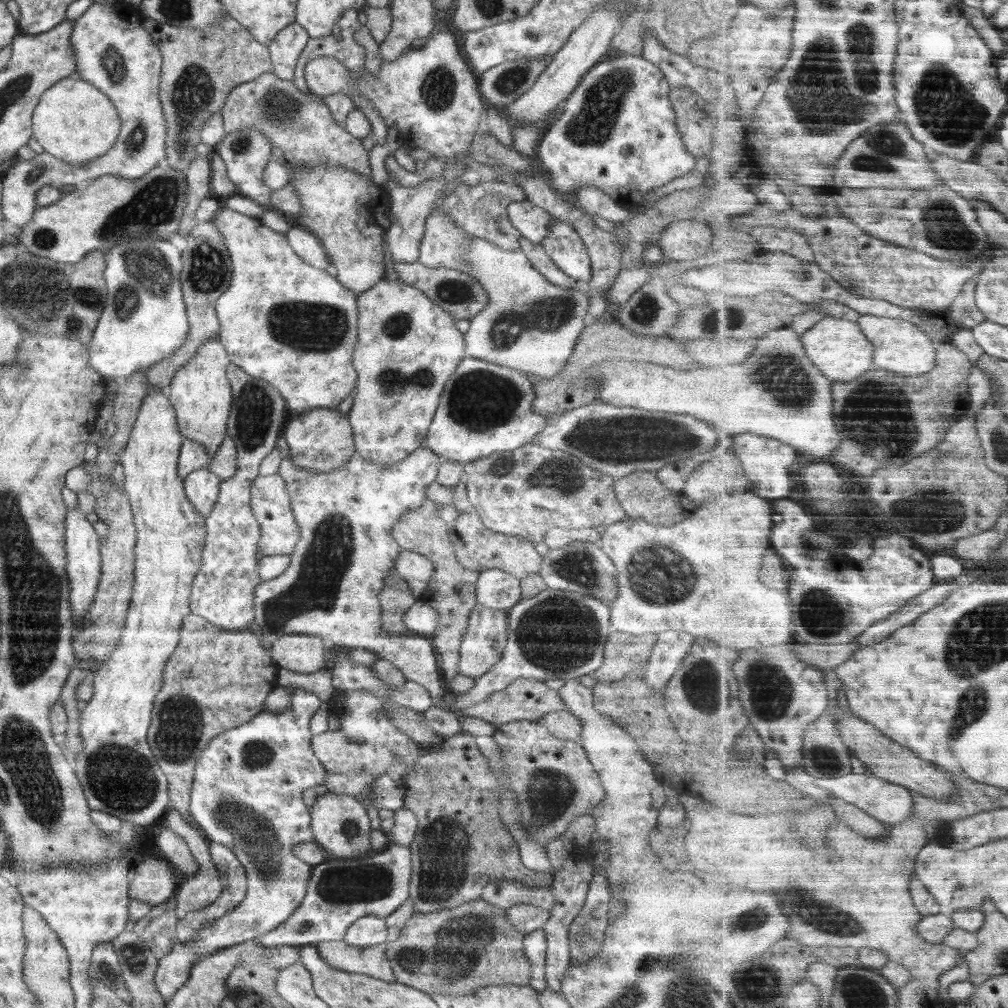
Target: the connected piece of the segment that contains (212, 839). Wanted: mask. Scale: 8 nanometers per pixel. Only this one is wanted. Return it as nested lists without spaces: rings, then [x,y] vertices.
[[[291,684],[288,687],[290,695],[290,704],[287,710],[281,710],[278,712],[272,712],[271,710],[262,710],[256,716],[253,716],[246,724],[242,724],[240,727],[229,729],[228,731],[218,734],[210,743],[207,748],[201,751],[201,755],[198,757],[194,766],[195,775],[190,789],[190,804],[189,814],[193,818],[193,821],[200,828],[200,832],[204,835],[208,843],[216,843],[224,845],[229,848],[240,861],[242,868],[245,870],[247,877],[247,893],[244,900],[232,911],[221,916],[218,920],[215,920],[212,924],[207,924],[204,928],[201,928],[195,933],[195,938],[191,942],[185,942],[182,944],[177,943],[172,947],[172,950],[158,961],[156,976],[154,984],[158,989],[158,992],[163,996],[166,1003],[176,994],[176,991],[188,980],[190,976],[192,966],[194,966],[200,959],[211,954],[211,952],[219,951],[220,949],[231,947],[235,944],[242,944],[247,940],[252,940],[261,934],[270,932],[273,928],[280,926],[287,918],[292,916],[292,913],[302,904],[304,897],[307,893],[307,884],[310,880],[313,866],[306,864],[303,860],[300,860],[297,856],[294,856],[292,847],[298,843],[310,842],[313,840],[313,832],[311,829],[311,816],[309,815],[308,806],[304,804],[303,792],[307,788],[312,788],[318,785],[324,785],[326,780],[327,771],[322,766],[322,763],[316,758],[316,755],[311,749],[311,737],[310,732],[310,719],[318,709],[320,708],[321,700],[313,692],[308,692],[297,684]]]

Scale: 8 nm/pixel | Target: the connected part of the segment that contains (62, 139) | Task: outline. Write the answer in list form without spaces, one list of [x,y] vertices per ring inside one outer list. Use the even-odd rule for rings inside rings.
[[[70,77],[59,80],[42,93],[32,116],[32,137],[52,157],[70,166],[87,165],[114,148],[122,121],[113,102],[99,88]]]

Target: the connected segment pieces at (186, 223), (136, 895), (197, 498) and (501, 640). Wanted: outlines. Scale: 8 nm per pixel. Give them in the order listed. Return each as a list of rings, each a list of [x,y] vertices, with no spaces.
[[[199,155],[189,164],[186,170],[186,181],[188,182],[187,201],[183,210],[183,215],[180,219],[179,234],[187,236],[187,234],[198,223],[195,219],[195,214],[201,200],[211,193],[211,164],[210,156],[206,158]]]
[[[148,855],[142,861],[133,862],[129,896],[153,907],[176,894],[179,881],[172,864],[166,859]]]
[[[208,468],[192,471],[183,478],[183,487],[190,504],[205,520],[218,500],[220,483],[221,478]]]
[[[477,604],[472,608],[472,613],[467,620],[467,630],[460,647],[458,672],[477,679],[488,673],[496,661],[500,661],[500,652],[504,650],[507,641],[508,615],[504,610],[491,610]]]

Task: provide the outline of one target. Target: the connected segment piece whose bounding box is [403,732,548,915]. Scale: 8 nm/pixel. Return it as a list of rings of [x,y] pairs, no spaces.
[[[462,732],[443,738],[443,745],[435,753],[423,750],[408,773],[403,808],[411,810],[417,818],[417,829],[411,848],[412,875],[409,898],[416,913],[427,915],[442,909],[451,909],[481,898],[482,889],[491,881],[514,880],[526,886],[543,886],[547,874],[525,868],[517,842],[499,817],[499,782],[488,766],[488,759],[476,746],[474,737]]]

